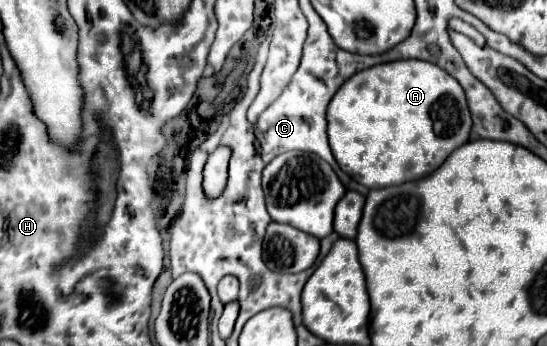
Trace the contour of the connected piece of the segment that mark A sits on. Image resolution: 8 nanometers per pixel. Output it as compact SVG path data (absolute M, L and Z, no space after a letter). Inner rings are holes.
M423 60L379 64L349 78L327 108L329 146L339 168L371 188L419 180L469 140L471 114L461 84Z

